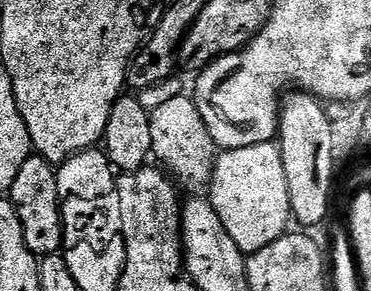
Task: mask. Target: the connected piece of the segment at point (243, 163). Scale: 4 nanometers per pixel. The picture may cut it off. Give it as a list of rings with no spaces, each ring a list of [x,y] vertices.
[[[277,141],[248,144],[248,148],[222,150],[214,159],[214,175],[210,178],[208,197],[220,224],[236,240],[236,248],[249,256],[268,248],[291,227],[288,176],[284,176],[284,156]]]

